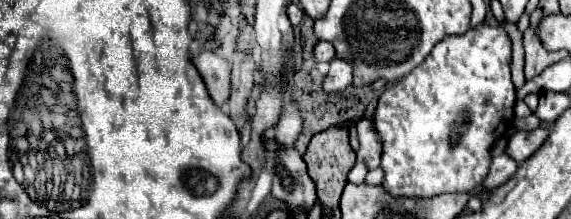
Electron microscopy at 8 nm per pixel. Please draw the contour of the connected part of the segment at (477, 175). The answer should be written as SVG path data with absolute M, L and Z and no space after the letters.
M477 25L465 35L443 39L429 57L401 81L389 85L375 111L375 127L383 141L383 187L397 197L433 197L439 193L473 191L481 185L491 163L491 145L513 123L515 87L511 83L511 39L503 27Z

